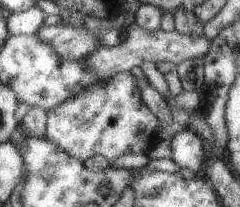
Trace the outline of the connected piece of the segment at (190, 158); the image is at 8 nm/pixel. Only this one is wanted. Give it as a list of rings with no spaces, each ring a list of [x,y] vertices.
[[[191,128],[178,132],[170,140],[171,160],[189,169],[194,174],[200,174],[204,162],[205,142]]]

